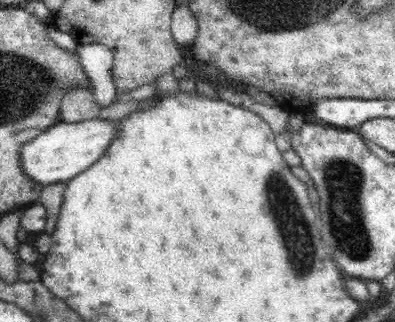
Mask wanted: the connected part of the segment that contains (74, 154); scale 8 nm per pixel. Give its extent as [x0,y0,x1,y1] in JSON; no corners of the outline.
[19,119,113,186]

